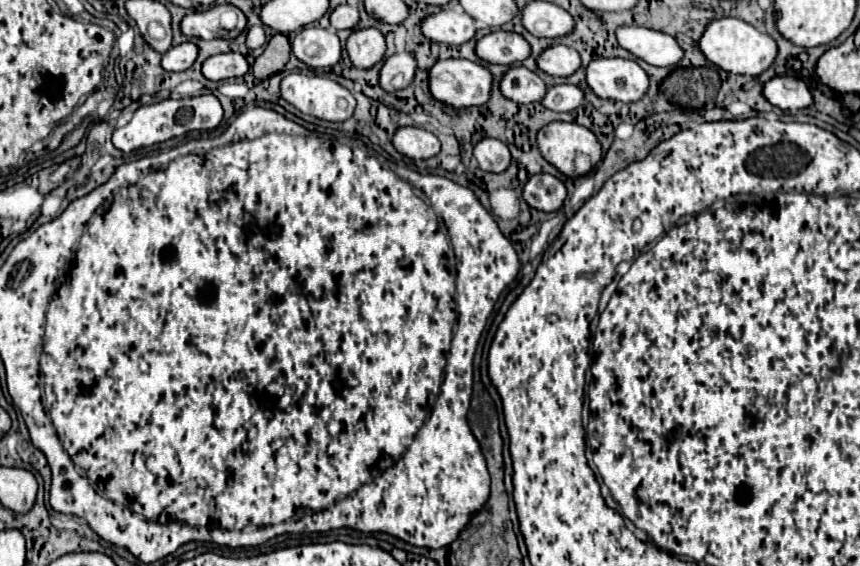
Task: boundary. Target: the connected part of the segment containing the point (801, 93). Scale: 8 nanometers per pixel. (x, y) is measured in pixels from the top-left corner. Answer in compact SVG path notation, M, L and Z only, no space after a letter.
M773 77L765 83L763 95L783 111L797 111L813 105L813 95L805 81L797 77Z

